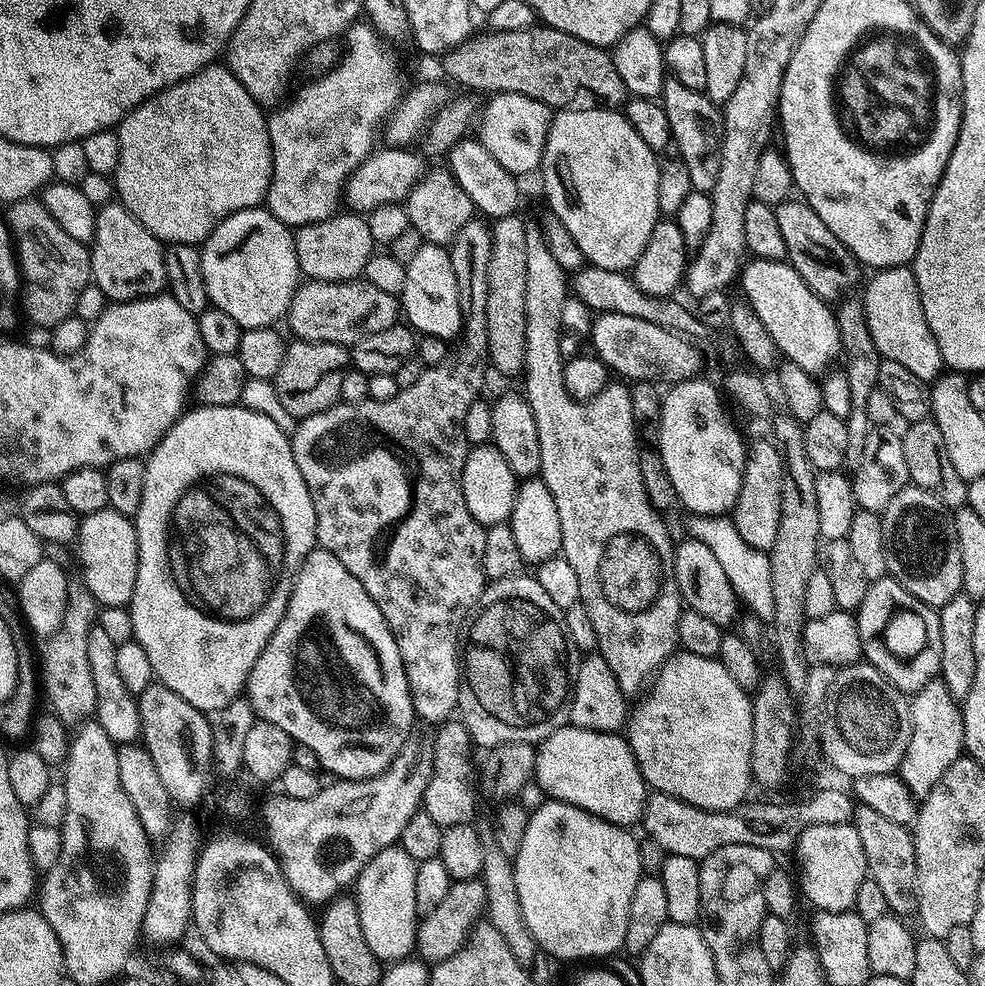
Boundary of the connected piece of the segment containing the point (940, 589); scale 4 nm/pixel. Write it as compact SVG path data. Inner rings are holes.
M905 486L881 515L887 575L910 590L914 598L939 610L950 598L961 595L962 554L949 509L926 489Z

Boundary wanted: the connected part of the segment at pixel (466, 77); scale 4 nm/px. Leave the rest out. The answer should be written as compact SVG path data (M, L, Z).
M547 26L485 31L477 31L443 53L444 72L453 85L461 84L464 88L487 94L526 94L526 98L534 98L553 110L619 109L629 99L614 62L610 58L588 60L590 45L574 34Z

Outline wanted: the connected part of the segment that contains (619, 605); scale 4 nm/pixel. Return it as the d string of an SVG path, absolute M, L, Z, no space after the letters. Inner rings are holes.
M526 223L526 358L524 359L524 370L522 381L524 389L522 395L528 401L530 410L534 414L534 422L538 426L538 446L542 450L542 466L540 476L550 486L550 494L554 494L554 506L558 506L558 522L562 522L562 555L564 559L574 566L574 574L578 574L578 590L580 591L580 603L585 604L586 614L590 614L590 623L594 626L596 635L596 646L598 653L606 662L618 662L618 670L634 670L634 686L643 689L649 683L650 677L659 669L660 665L677 651L678 641L678 618L682 611L682 601L680 591L676 585L676 575L674 574L674 562L676 553L674 551L674 539L668 533L668 528L664 525L665 518L651 504L647 497L646 487L643 485L642 473L639 469L639 454L641 445L636 445L636 432L638 425L631 413L631 394L627 383L609 383L608 387L601 390L594 398L589 400L576 400L569 395L564 385L564 364L560 355L560 338L562 329L560 319L562 318L562 306L570 296L570 280L558 266L558 261L554 259L554 254L550 254L550 246L546 246L544 234L539 223Z

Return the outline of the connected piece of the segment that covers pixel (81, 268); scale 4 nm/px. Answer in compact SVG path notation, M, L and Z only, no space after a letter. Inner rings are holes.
M39 198L14 200L7 205L6 221L19 261L22 281L22 312L38 326L53 328L76 311L78 294L92 280L92 258L89 249L80 244L54 218Z

